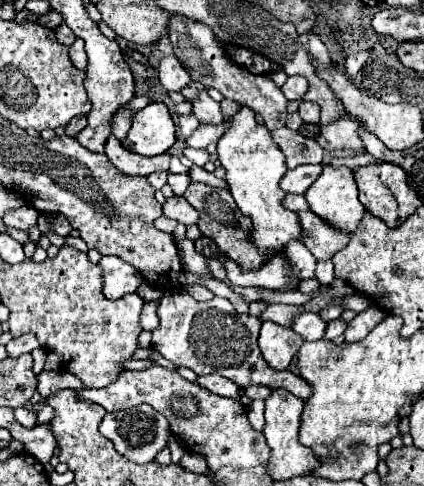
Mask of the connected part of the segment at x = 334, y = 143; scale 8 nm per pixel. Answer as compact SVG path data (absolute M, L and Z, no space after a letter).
M341 120L329 126L321 126L321 134L317 136L317 142L323 146L323 150L329 150L329 152L331 150L367 152L359 136L359 128L361 126L353 120Z

